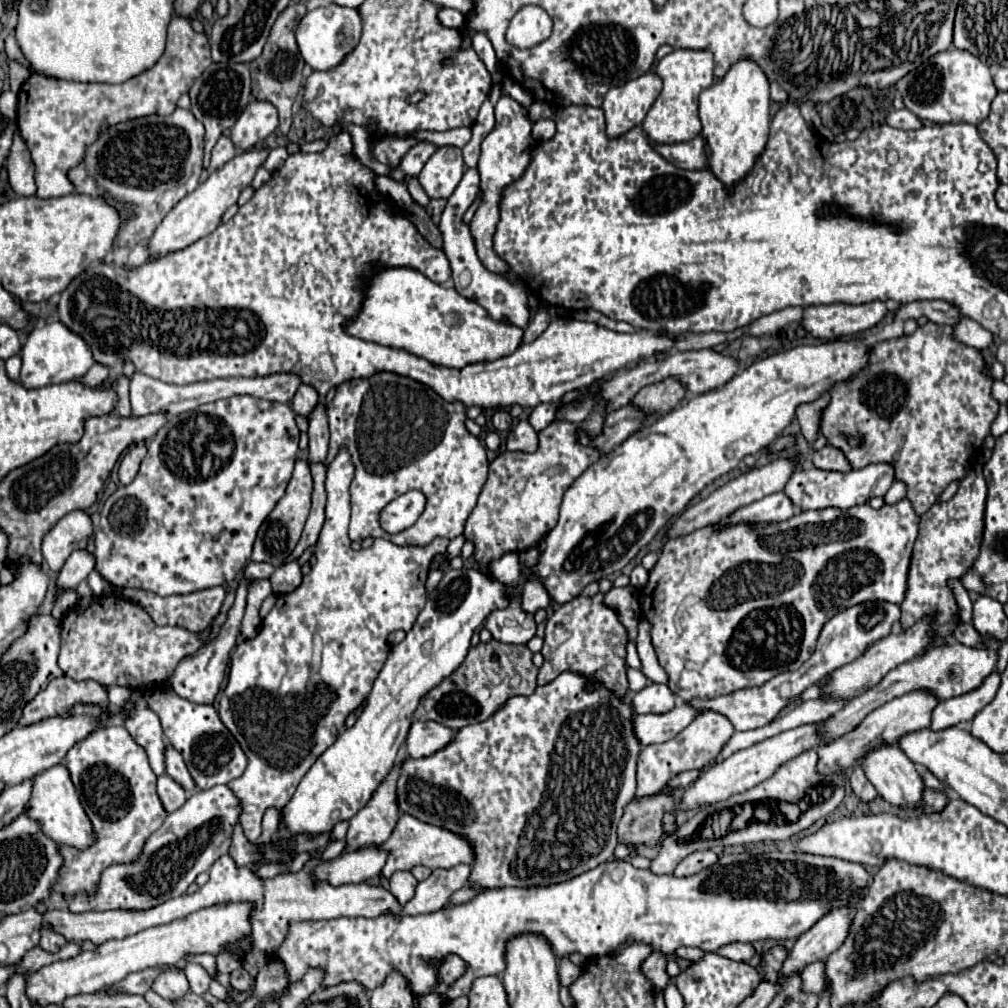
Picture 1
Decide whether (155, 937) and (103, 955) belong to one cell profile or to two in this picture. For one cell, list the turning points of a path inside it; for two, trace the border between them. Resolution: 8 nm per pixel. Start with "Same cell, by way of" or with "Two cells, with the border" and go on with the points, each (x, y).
Same cell, by way of (112, 961)

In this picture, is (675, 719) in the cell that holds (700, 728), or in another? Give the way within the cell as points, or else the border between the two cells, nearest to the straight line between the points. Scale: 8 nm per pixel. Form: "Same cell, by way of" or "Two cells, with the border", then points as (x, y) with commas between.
Two cells, with the border (646, 746), (661, 744), (675, 738), (686, 726), (690, 725), (690, 722), (694, 721), (694, 718), (698, 717), (698, 714), (703, 713), (704, 709)

